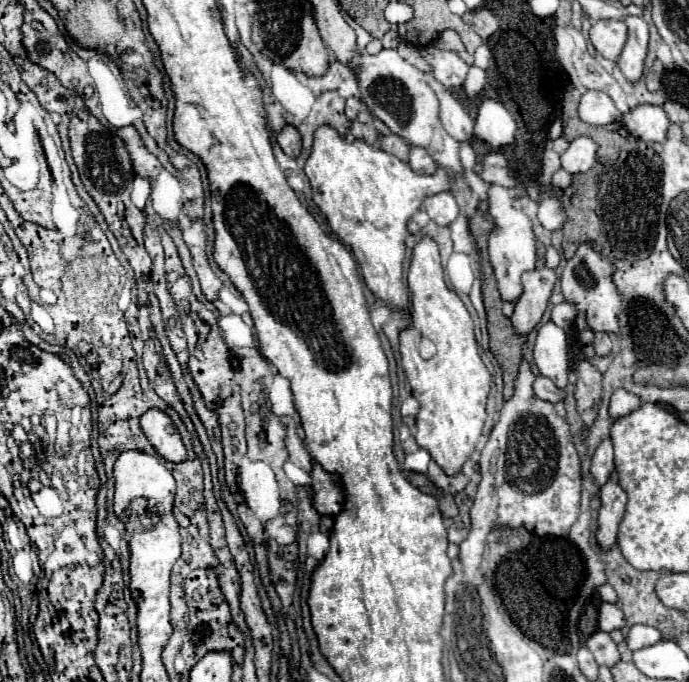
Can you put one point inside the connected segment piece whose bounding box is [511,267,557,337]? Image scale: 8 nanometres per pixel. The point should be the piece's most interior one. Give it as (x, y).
(538, 284)

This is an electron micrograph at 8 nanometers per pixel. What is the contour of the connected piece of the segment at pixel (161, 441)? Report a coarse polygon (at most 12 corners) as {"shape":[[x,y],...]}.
{"shape":[[149,409],[141,429],[157,455],[179,463],[187,459],[171,419]]}

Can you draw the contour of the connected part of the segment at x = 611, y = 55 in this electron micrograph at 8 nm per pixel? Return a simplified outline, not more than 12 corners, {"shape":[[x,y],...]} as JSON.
{"shape":[[617,19],[593,23],[589,39],[601,57],[617,61],[627,27]]}

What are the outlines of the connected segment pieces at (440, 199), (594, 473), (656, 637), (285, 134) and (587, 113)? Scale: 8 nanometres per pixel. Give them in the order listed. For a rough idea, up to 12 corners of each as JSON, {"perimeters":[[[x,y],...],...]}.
{"perimeters":[[[451,191],[425,199],[427,215],[437,225],[449,225],[459,215]],[[611,437],[591,457],[591,477],[601,489],[613,473]],[[649,625],[629,627],[625,643],[631,651],[661,641]],[[285,127],[277,135],[277,143],[285,153],[299,153],[299,133],[295,127]],[[585,91],[579,117],[609,125],[623,115],[603,91]]]}

